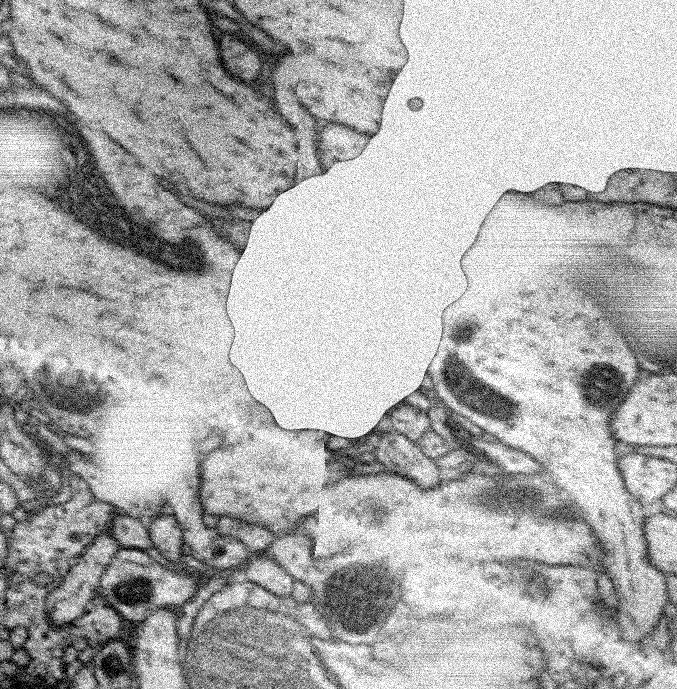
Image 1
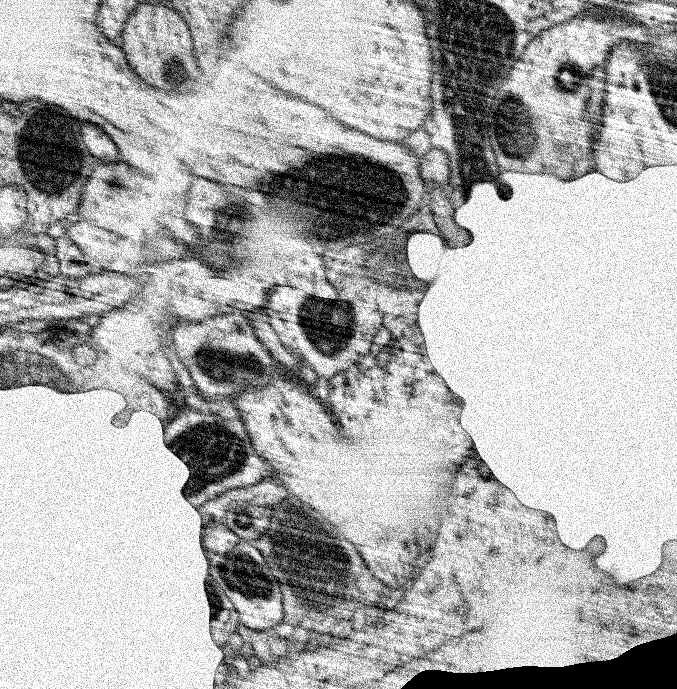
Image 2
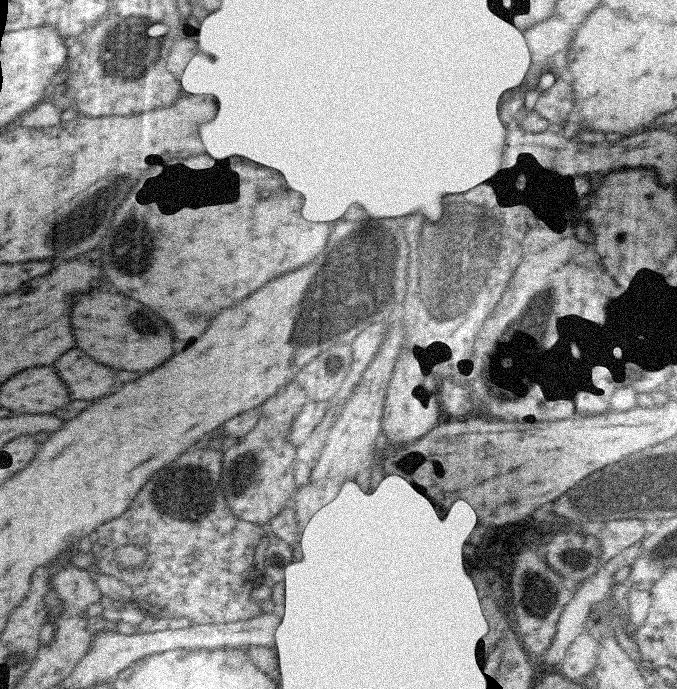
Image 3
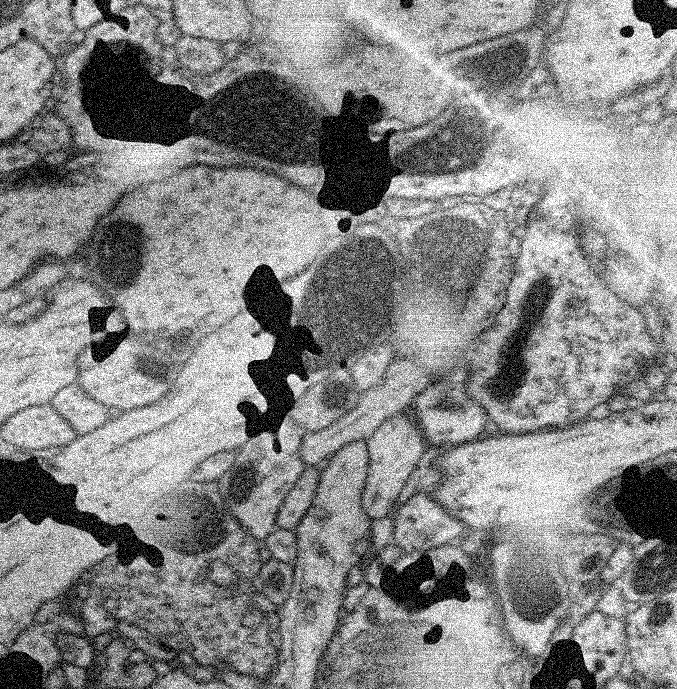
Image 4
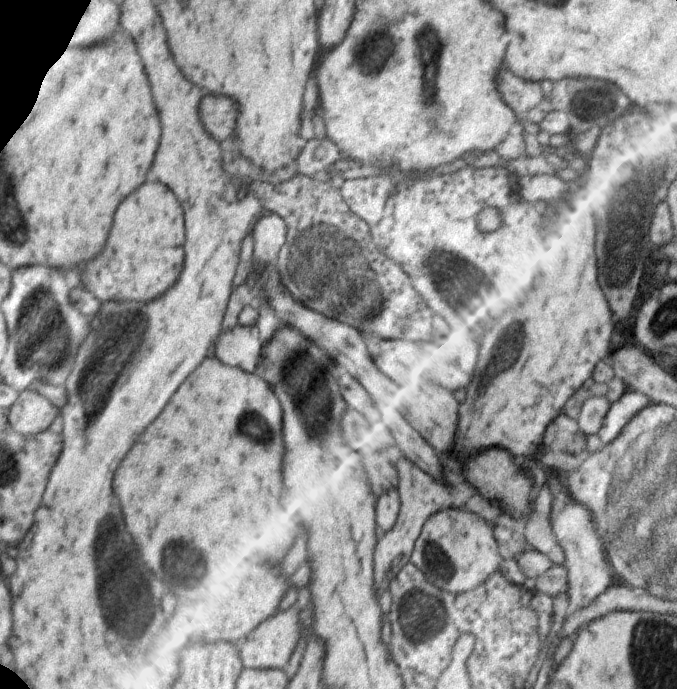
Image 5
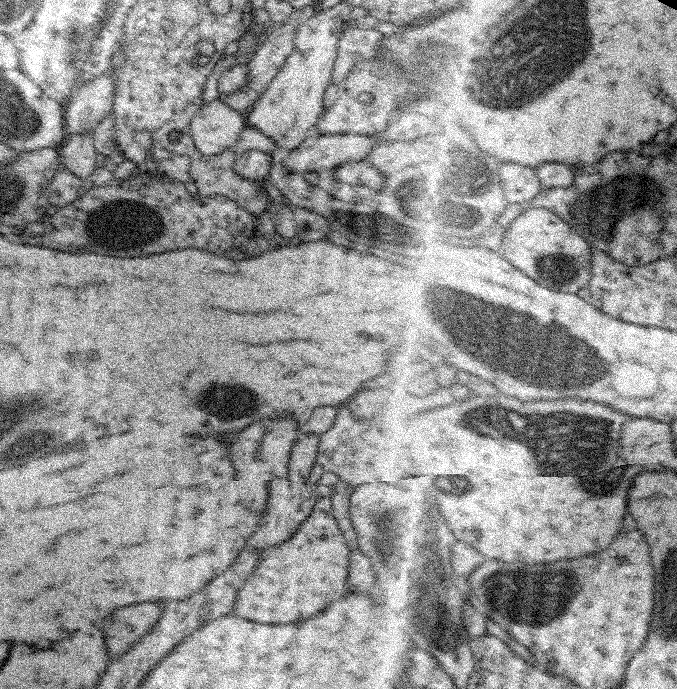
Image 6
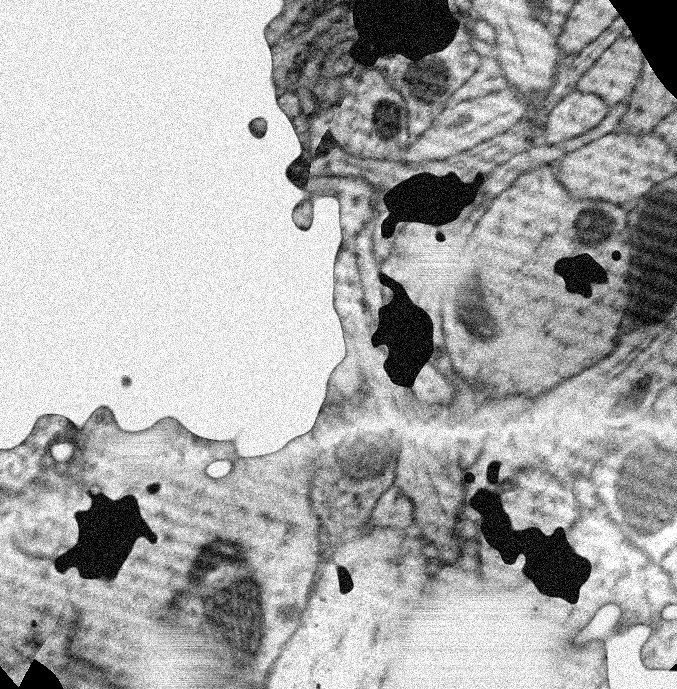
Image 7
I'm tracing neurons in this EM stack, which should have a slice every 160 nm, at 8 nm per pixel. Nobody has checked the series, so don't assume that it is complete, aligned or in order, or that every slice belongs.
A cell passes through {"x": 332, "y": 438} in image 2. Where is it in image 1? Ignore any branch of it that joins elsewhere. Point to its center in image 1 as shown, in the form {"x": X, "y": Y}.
{"x": 275, "y": 483}

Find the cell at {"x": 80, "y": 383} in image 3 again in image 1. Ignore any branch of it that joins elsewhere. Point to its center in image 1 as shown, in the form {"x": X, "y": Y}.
{"x": 647, "y": 479}

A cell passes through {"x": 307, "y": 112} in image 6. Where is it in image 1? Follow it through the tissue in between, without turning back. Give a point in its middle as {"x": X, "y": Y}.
{"x": 155, "y": 653}

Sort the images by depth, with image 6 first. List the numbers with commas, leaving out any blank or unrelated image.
6, 1, 7, 5, 3, 4, 2

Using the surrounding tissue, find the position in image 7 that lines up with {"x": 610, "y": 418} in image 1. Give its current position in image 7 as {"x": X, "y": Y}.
{"x": 585, "y": 182}

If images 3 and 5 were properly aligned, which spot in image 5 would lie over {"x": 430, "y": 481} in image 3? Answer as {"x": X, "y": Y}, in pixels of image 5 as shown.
{"x": 535, "y": 384}

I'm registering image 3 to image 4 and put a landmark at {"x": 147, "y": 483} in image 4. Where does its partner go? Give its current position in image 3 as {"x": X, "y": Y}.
{"x": 157, "y": 455}

